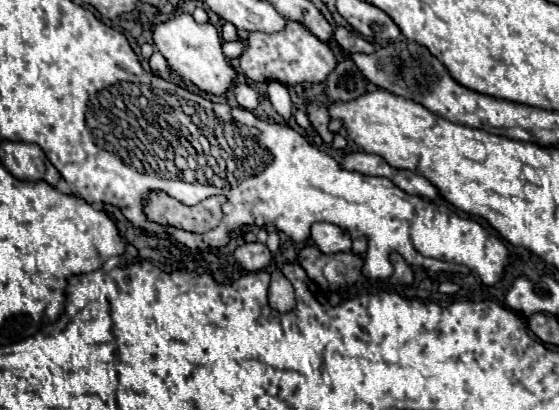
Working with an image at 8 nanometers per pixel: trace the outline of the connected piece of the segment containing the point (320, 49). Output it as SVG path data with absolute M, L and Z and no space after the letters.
M286 22L286 28L274 34L252 32L248 36L248 50L240 56L240 68L246 78L254 82L280 82L286 88L296 84L320 84L336 66L336 54L332 48L316 38L304 24Z

